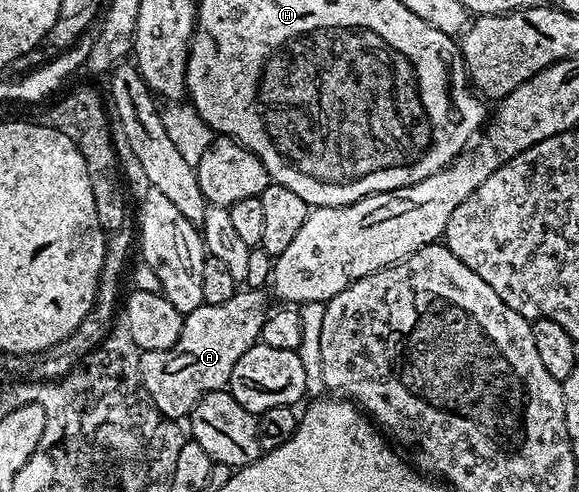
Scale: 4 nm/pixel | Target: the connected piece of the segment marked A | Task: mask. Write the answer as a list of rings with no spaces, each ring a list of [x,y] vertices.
[[[242,288],[232,300],[224,300],[224,304],[204,304],[183,317],[180,336],[172,348],[142,351],[142,387],[163,417],[185,419],[205,394],[223,389],[229,383],[236,360],[262,337],[262,325],[268,313],[264,295],[262,290]]]

